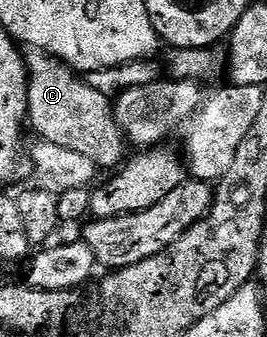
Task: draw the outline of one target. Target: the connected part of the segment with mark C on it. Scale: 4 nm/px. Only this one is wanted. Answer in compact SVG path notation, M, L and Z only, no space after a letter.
M30 48L25 58L29 76L27 115L30 130L32 127L44 143L73 149L73 153L85 153L85 157L94 161L96 168L118 168L128 154L129 143L115 119L112 100L91 88L82 74L41 49Z

